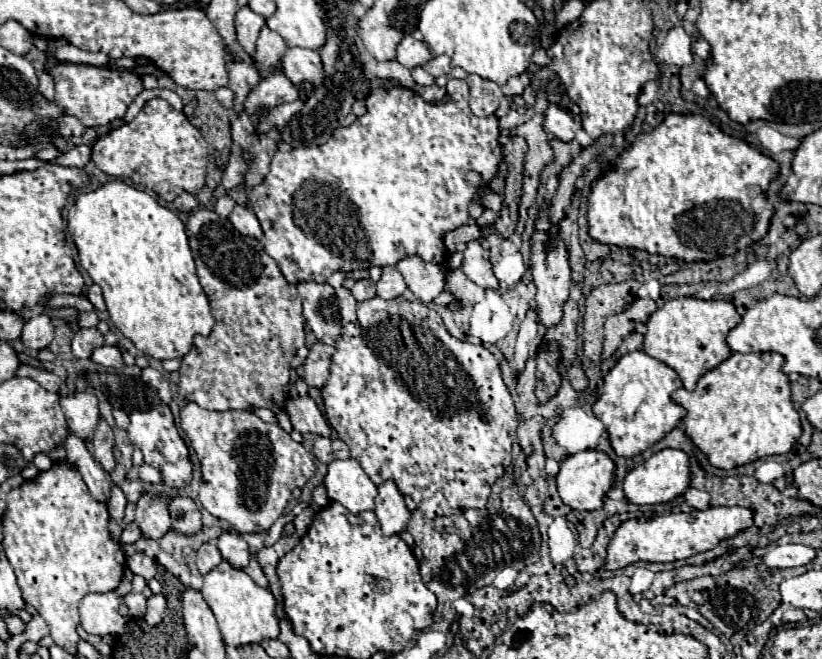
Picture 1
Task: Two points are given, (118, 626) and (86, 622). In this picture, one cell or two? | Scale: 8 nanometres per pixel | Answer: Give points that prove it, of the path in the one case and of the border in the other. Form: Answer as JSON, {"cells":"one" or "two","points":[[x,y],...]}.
{"cells":"one","points":[[102,622]]}

